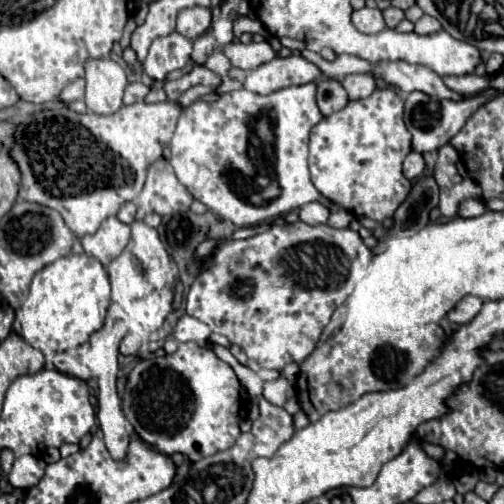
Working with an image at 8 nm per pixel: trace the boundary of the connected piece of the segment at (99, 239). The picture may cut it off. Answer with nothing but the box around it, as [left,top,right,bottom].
[82,216,130,266]

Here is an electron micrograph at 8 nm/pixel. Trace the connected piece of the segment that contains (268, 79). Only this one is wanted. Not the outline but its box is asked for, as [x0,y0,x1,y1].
[242,54,322,94]

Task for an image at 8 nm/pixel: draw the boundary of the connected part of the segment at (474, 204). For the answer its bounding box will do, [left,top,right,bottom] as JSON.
[458,200,486,218]

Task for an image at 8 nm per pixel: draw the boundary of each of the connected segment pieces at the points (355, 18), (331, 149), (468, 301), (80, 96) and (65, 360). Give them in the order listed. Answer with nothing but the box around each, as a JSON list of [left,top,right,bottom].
[[352,8,386,34],[308,88,412,222],[448,296,482,324],[60,78,84,102],[52,354,90,380]]

